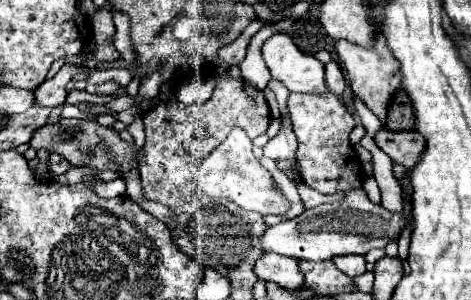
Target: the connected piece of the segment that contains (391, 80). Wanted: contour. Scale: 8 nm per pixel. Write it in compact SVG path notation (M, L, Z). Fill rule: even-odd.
M374 24L374 30L376 30L376 36L374 36L374 46L372 48L362 48L362 46L356 46L356 44L352 44L348 40L338 40L336 42L336 52L338 52L340 62L344 62L344 68L346 68L346 74L350 78L352 90L384 122L388 102L390 102L392 94L400 88L402 74L400 74L398 60L392 56L392 52L386 46L386 40L384 40L384 36L380 32L380 26Z

